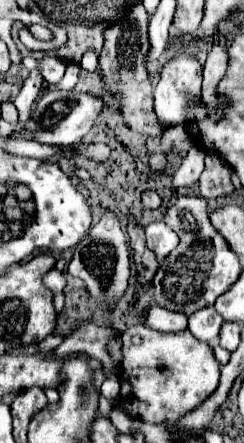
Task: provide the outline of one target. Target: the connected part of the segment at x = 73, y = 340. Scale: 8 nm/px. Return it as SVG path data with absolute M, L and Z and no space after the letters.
M82 322L74 330L66 334L60 346L50 352L50 360L64 358L70 352L84 352L102 364L102 374L106 382L102 384L102 396L114 402L118 398L119 376L116 374L116 365L108 350L108 342L114 340L114 330L110 326L98 326L94 322Z

